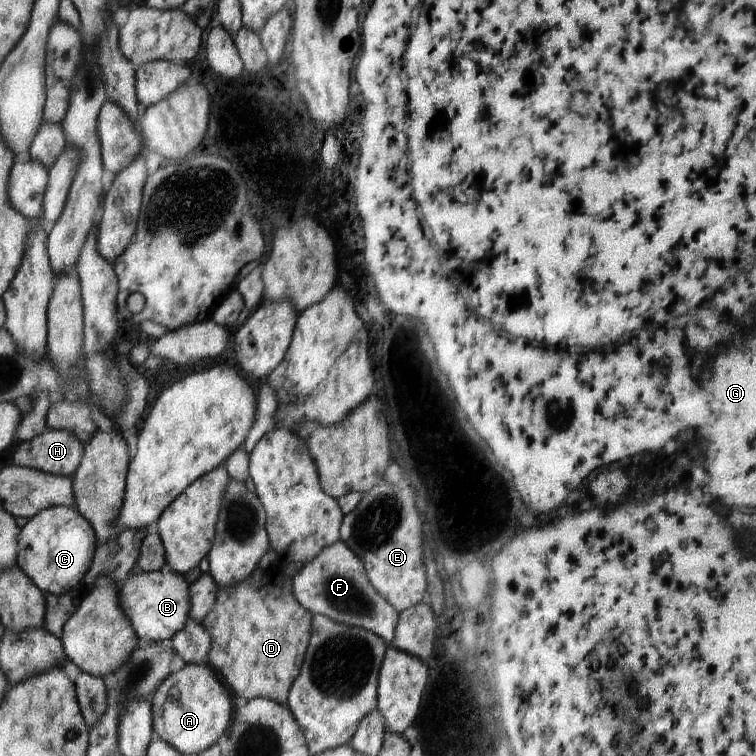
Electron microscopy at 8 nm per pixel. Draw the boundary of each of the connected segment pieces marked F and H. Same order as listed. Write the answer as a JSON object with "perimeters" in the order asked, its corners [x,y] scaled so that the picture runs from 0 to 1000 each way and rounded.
{"perimeters":[[[[450,714],[431,724],[415,741],[403,743],[399,753],[384,769],[388,775],[388,787],[413,813],[425,812],[427,816],[434,816],[458,828],[479,829],[501,841],[516,856],[522,843],[529,811],[492,775],[479,739],[468,733],[456,717]]],[[[62,567],[41,582],[24,583],[16,597],[19,615],[78,630],[98,630],[110,603],[106,582],[90,569]]]]}

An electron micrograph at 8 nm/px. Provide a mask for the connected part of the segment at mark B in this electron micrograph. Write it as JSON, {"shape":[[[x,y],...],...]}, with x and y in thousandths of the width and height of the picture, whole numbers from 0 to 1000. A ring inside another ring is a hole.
{"shape":[[[216,753],[209,757],[179,754],[157,778],[160,803],[171,817],[185,851],[224,851],[251,817],[250,770],[243,761]]]}

